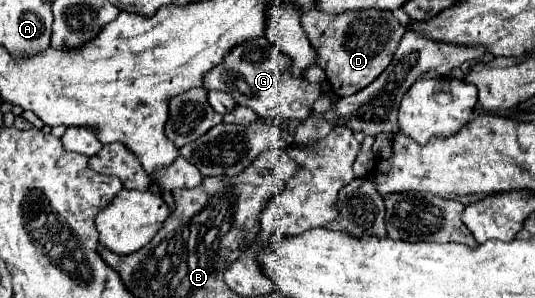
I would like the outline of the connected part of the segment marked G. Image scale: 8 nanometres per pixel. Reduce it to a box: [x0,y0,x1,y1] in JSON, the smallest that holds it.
[204,37,320,121]

